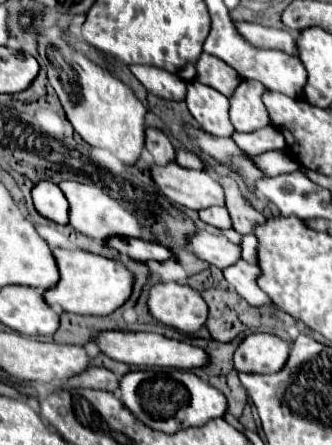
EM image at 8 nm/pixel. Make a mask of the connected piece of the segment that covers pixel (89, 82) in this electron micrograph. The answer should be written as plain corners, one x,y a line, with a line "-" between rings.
56,27
44,29
38,35
38,53
48,61
48,81
54,87
76,133
90,147
106,149
126,165
136,165
146,137
146,107
138,101
138,97
118,77
68,47

